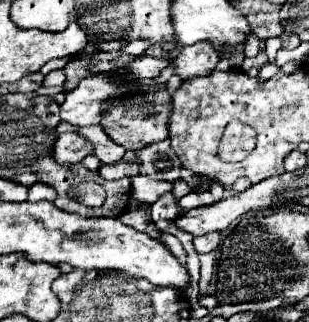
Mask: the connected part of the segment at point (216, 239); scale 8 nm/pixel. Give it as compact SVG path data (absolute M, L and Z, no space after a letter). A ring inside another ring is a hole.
M210 232L209 235L193 237L193 245L197 253L211 253L215 251L221 243L221 234L219 232Z

